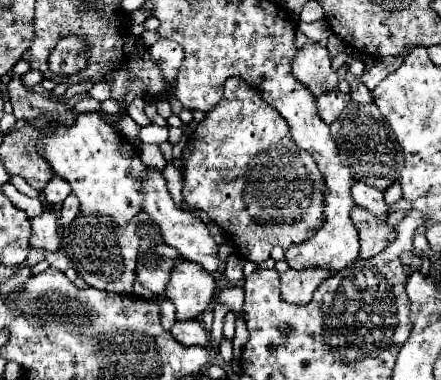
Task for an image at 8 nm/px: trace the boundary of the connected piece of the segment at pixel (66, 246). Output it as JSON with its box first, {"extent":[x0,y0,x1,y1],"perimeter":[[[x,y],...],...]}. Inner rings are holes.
{"extent":[62,211,162,295],"perimeter":[[[140,211],[126,227],[114,225],[114,219],[108,215],[78,215],[66,229],[62,229],[62,251],[70,259],[70,265],[78,275],[96,289],[106,289],[110,293],[130,295],[134,285],[134,265],[140,249],[150,249],[162,243],[158,225]]]}

